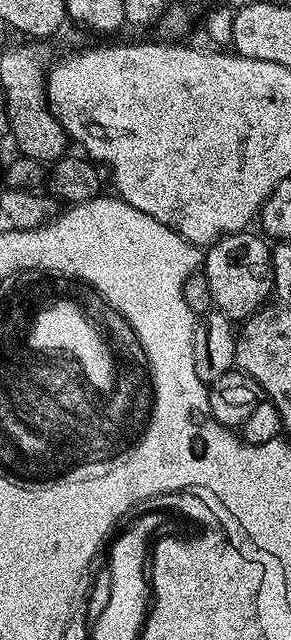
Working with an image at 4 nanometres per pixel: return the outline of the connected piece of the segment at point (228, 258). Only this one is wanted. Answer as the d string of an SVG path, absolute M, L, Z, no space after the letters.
M245 230L222 235L207 247L204 254L204 273L214 306L231 320L245 320L262 309L274 288L271 247L261 235L251 232Z

